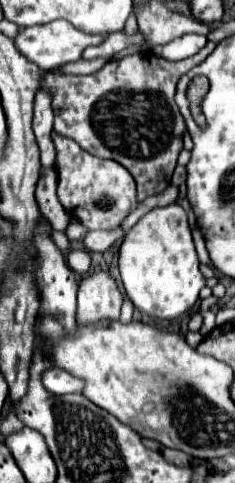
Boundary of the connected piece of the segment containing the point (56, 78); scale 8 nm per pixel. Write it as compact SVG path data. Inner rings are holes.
M207 42L207 46L197 52L191 58L169 62L165 58L155 56L153 52L139 52L133 56L127 56L119 62L105 64L99 72L91 76L73 76L65 72L45 72L39 82L39 90L45 90L51 94L51 108L55 114L55 130L61 136L67 136L75 140L83 150L91 152L99 158L111 158L125 166L135 182L137 182L137 202L143 202L147 196L161 194L173 176L177 156L183 148L183 132L185 132L185 120L173 100L175 86L179 78L203 62L211 52L215 50L215 42Z

